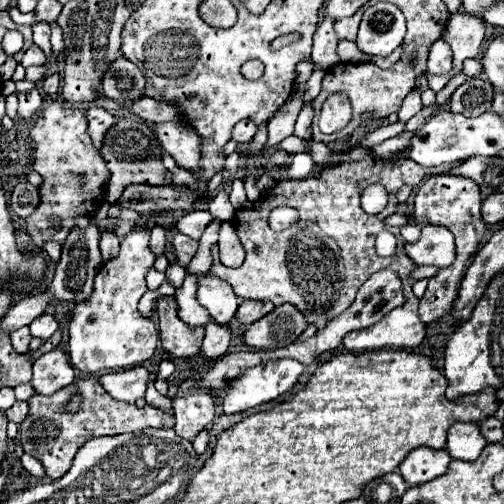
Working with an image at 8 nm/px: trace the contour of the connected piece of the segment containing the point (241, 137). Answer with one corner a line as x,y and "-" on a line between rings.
244,119
244,121
240,121
240,123
234,127
234,131
232,131
232,139
234,139
236,143
250,143
252,137
254,137
254,133
256,133
256,125
254,125
254,121

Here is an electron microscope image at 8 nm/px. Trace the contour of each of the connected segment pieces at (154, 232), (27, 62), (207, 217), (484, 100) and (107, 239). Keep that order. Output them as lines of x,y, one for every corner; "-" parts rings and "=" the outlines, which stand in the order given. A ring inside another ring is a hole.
154,225
154,227
150,229
150,235
152,235
152,239
150,239
152,251
154,251
156,255
162,255
162,253
166,251
166,235
164,235
164,229
158,227
158,225
=
32,45
24,57
22,57
22,65
24,67
30,67
30,65
44,65
46,63
46,57
44,53
40,53
40,49
36,49
36,45
=
190,211
178,221
178,231
198,241
210,221
212,221
212,215
208,211
=
474,77
454,91
454,95
450,99
450,111
462,113
466,117
478,117
490,109
492,93
494,93
494,89
492,89
490,81
=
104,231
100,237
100,251
102,251
102,259
110,261
120,251
120,239
114,233

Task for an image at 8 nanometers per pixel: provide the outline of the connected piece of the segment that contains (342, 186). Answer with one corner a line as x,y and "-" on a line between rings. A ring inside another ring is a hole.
350,147
343,152
337,165
322,167
318,173
305,179
280,179
270,191
261,194
261,201
247,201
242,209
258,210
258,215
252,221
238,219
236,223
238,239
246,249
246,261
238,269
224,267
220,263
218,245
214,244
214,265
210,269
210,275
230,283
240,299
266,299
274,305
292,303
304,313
310,325
318,325
318,329
322,329
328,321
332,321
352,305
356,291
372,273
384,267
392,267
396,269
396,273
400,273
400,279
404,283
406,305
390,311
378,323
364,331
348,333
348,337
344,337
344,347
346,351
356,353
368,349
374,351
380,347
414,349
426,335
426,325
418,317
418,299
412,293
414,281
410,279
416,263
404,253
406,241
402,239
398,229
394,231
398,239
398,249
392,257
380,257
374,249
374,241
376,235
386,227
384,219
392,215
398,207
396,191
402,185
420,185
422,179
428,175
428,169
416,165
410,157
400,155
390,159
368,155
366,159
354,161
346,155
349,149
-
372,183
384,185
390,193
388,209
384,209
380,215
368,215
360,207
360,195
-
281,206
297,209
298,221
286,231
276,233
270,229
266,220
272,210

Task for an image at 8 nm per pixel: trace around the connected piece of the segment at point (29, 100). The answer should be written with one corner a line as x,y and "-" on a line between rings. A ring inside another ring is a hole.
32,89
28,93
18,93
18,115
22,115
24,119
30,119
34,113
38,113
40,107
42,107
42,97
38,89

